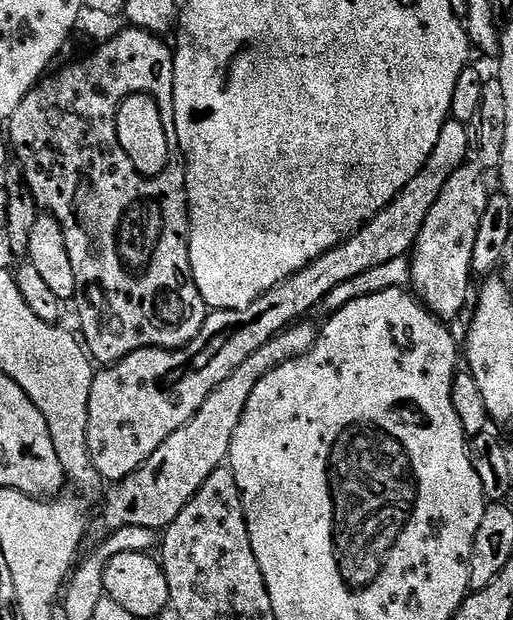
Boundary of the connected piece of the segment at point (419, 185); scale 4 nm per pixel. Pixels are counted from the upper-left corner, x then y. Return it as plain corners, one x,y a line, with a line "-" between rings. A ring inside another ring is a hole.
449,119
440,130
440,138
436,142
436,150
424,162
420,174
396,194
396,198
380,214
376,214
356,234
352,234
338,247
328,250
320,258
313,260
304,270
292,274
280,286
265,292
252,306
245,310
224,310
223,312
214,310
207,315
204,326
196,338
185,348
177,350
173,348
141,348
132,354
128,354
122,360
117,360
115,364
103,367
95,371
92,390
88,398
88,454
92,458
94,469
103,481
117,482
123,480
125,476
130,476
141,464
148,462
152,454
162,445
180,426
184,426
204,406
204,402
244,358
252,358
264,342
268,342
277,332
283,332
285,328
297,325
301,316
309,314
313,308
317,309
321,305
322,299
340,282
348,282
348,278
356,278
356,274
364,274
364,270
372,270
376,266
381,266
383,262
392,262
392,258
406,256
413,249
418,240
420,230
424,226
424,218
428,218
428,210
440,198
440,190
444,190
444,185
448,183
448,178
456,174
456,170
462,164
467,163
472,152
472,132
465,124
459,120

